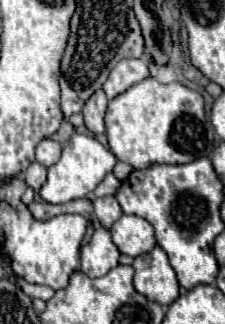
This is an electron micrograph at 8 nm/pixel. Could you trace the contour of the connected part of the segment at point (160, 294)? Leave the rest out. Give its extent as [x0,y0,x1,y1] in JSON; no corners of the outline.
[134,245,180,305]

